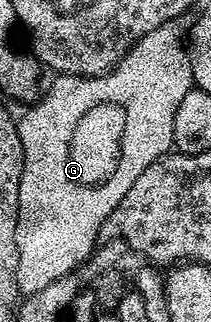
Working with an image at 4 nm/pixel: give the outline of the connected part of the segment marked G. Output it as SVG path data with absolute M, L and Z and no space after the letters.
M169 23L150 31L133 45L132 50L120 60L120 64L110 73L102 77L70 77L60 75L55 78L52 86L47 86L46 96L37 100L35 104L24 114L19 114L16 126L18 135L22 139L22 151L24 152L24 170L22 171L22 183L18 187L18 203L20 214L18 215L18 227L16 228L16 242L18 243L18 287L21 294L27 295L42 291L42 287L50 287L58 279L67 277L77 272L76 268L83 266L97 248L96 236L103 221L116 207L131 185L151 164L159 161L173 148L172 124L179 109L179 104L186 99L188 92L193 89L192 60L188 58L188 49L180 42L180 33L175 24Z

